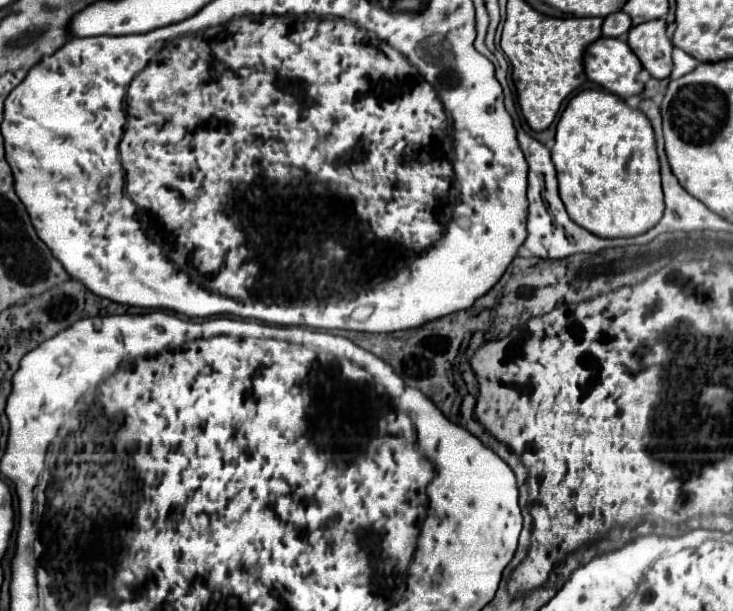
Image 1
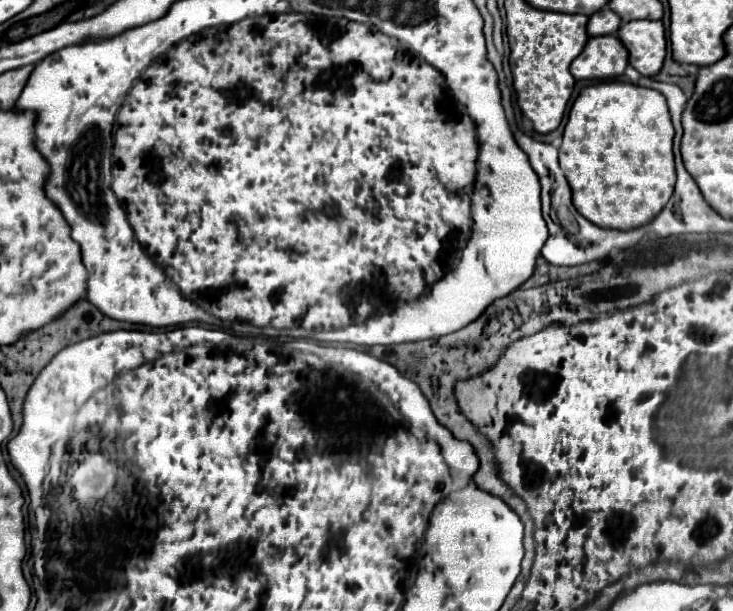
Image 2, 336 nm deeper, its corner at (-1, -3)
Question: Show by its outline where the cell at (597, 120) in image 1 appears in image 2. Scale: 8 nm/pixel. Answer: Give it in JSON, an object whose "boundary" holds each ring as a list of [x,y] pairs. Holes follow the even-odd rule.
{"boundary":[[[599,82],[581,90],[571,106],[559,148],[559,164],[573,192],[573,206],[595,226],[609,230],[631,230],[649,224],[673,194],[673,124],[665,98],[657,90],[629,82]]]}

